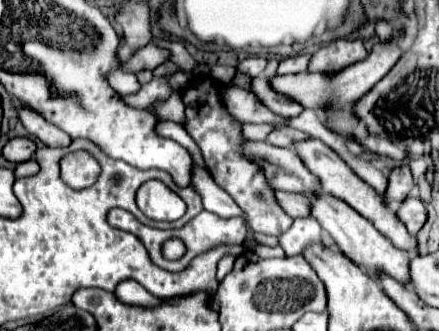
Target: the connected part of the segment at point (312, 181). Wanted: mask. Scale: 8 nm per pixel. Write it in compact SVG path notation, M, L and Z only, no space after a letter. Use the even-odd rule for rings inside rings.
M251 141L245 145L245 153L261 165L269 185L277 191L301 193L307 197L309 193L323 191L317 177L305 169L305 163L291 147L273 147L269 143Z

